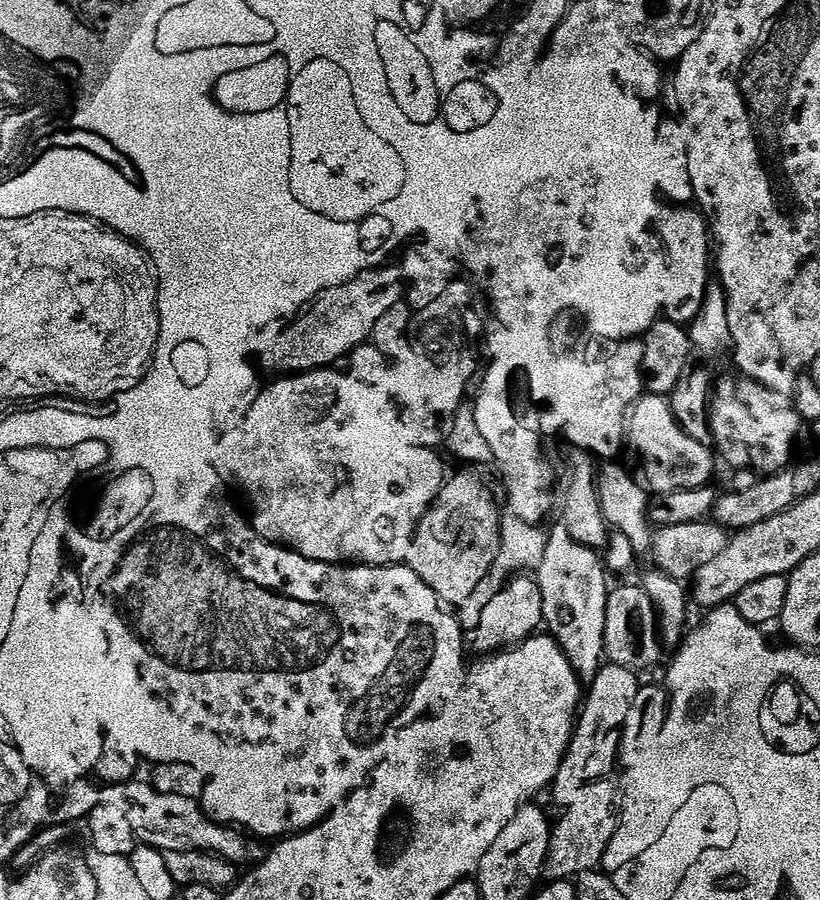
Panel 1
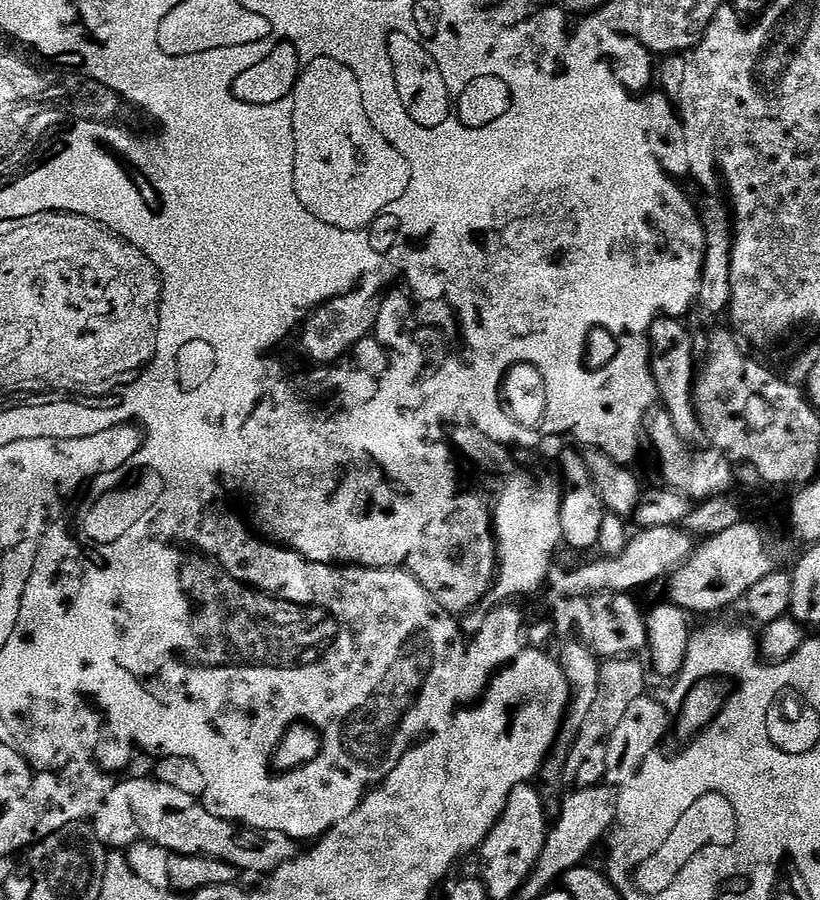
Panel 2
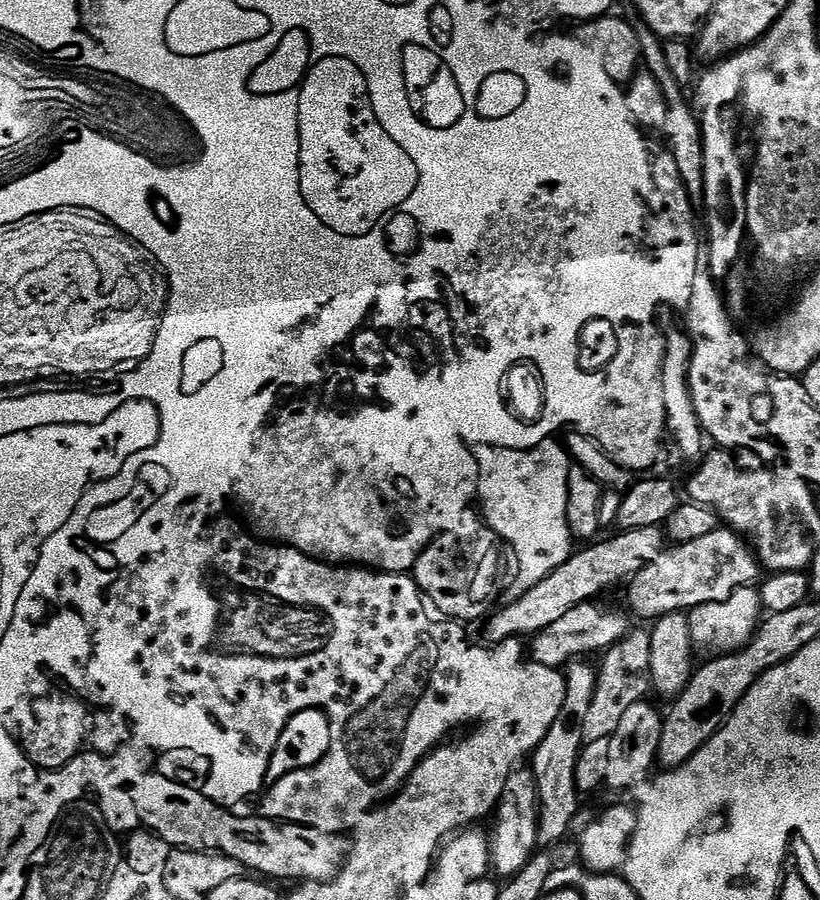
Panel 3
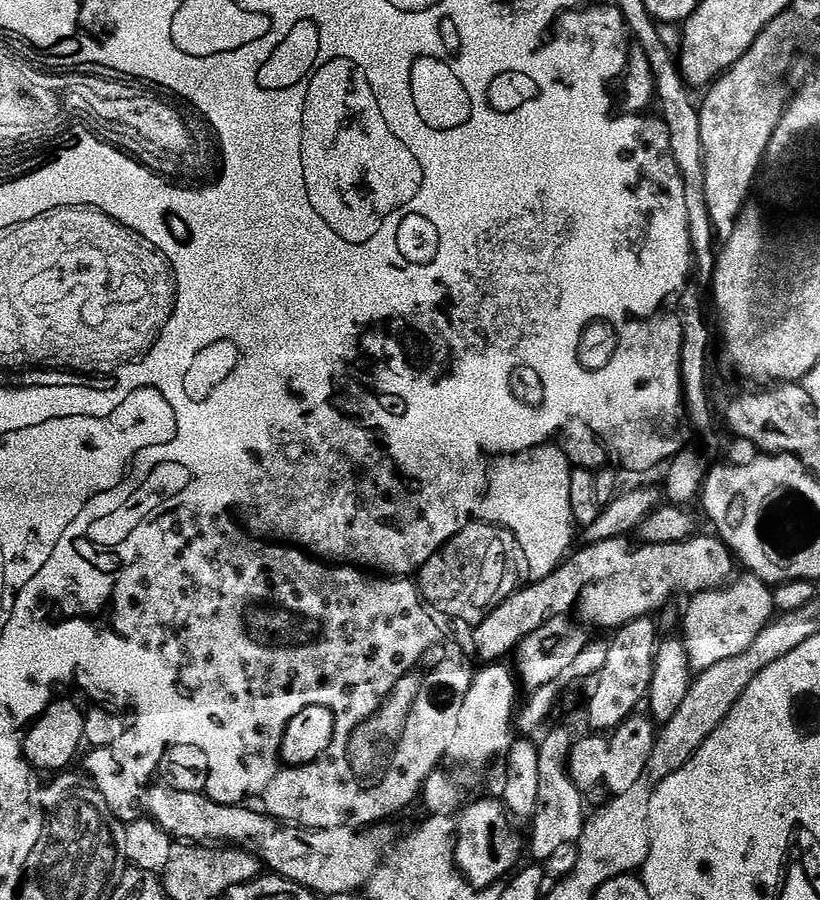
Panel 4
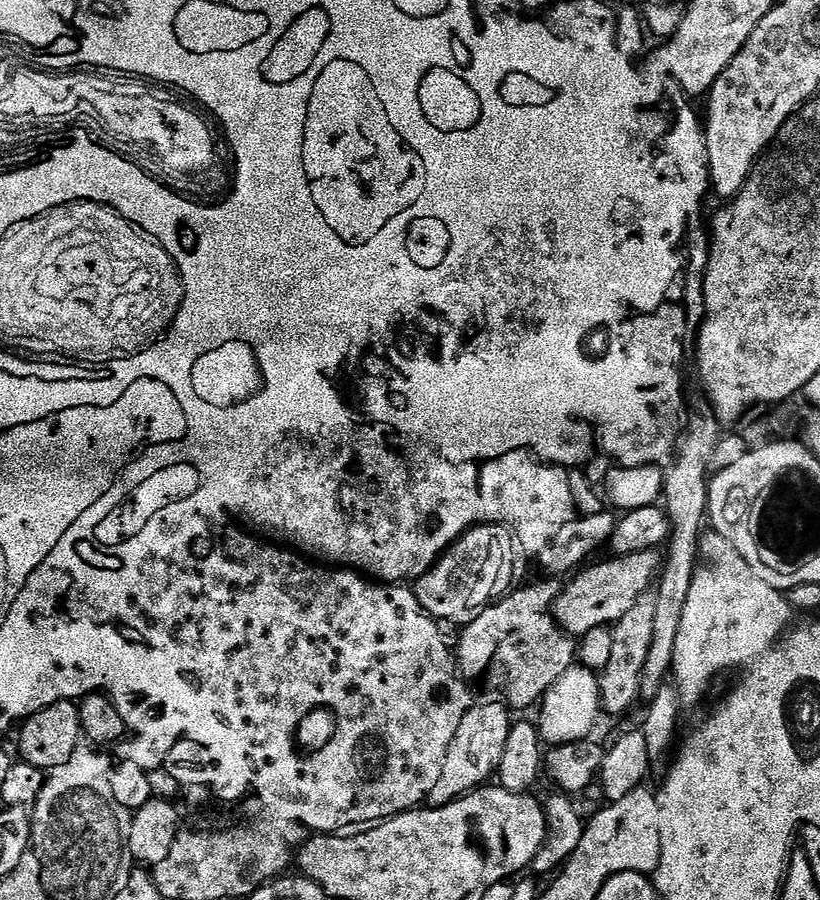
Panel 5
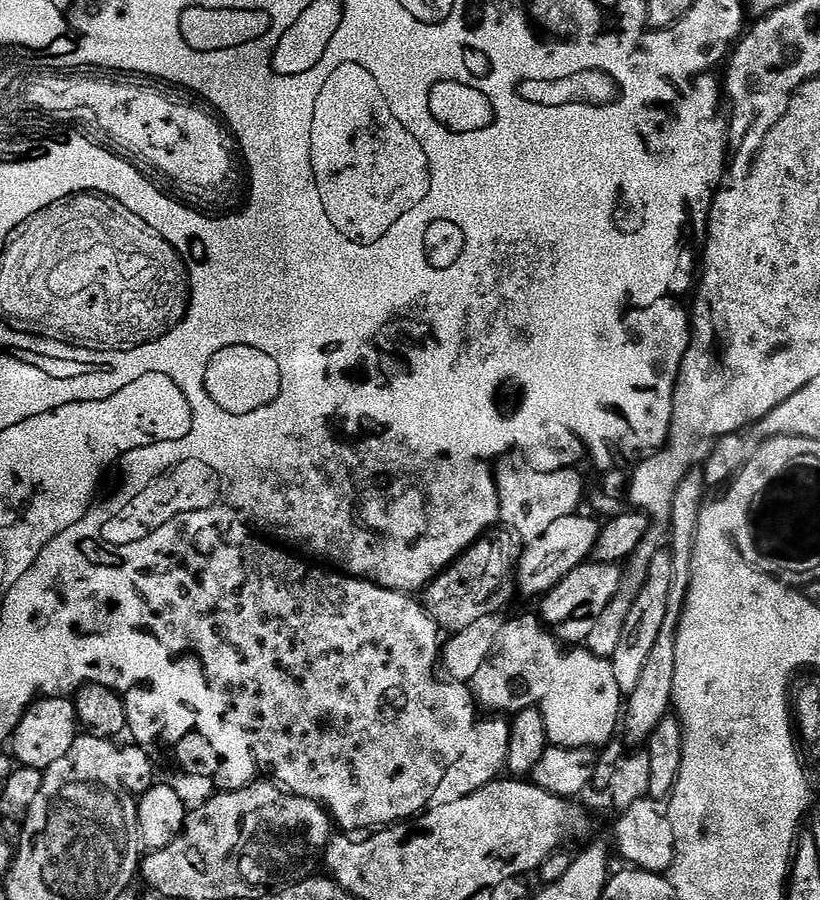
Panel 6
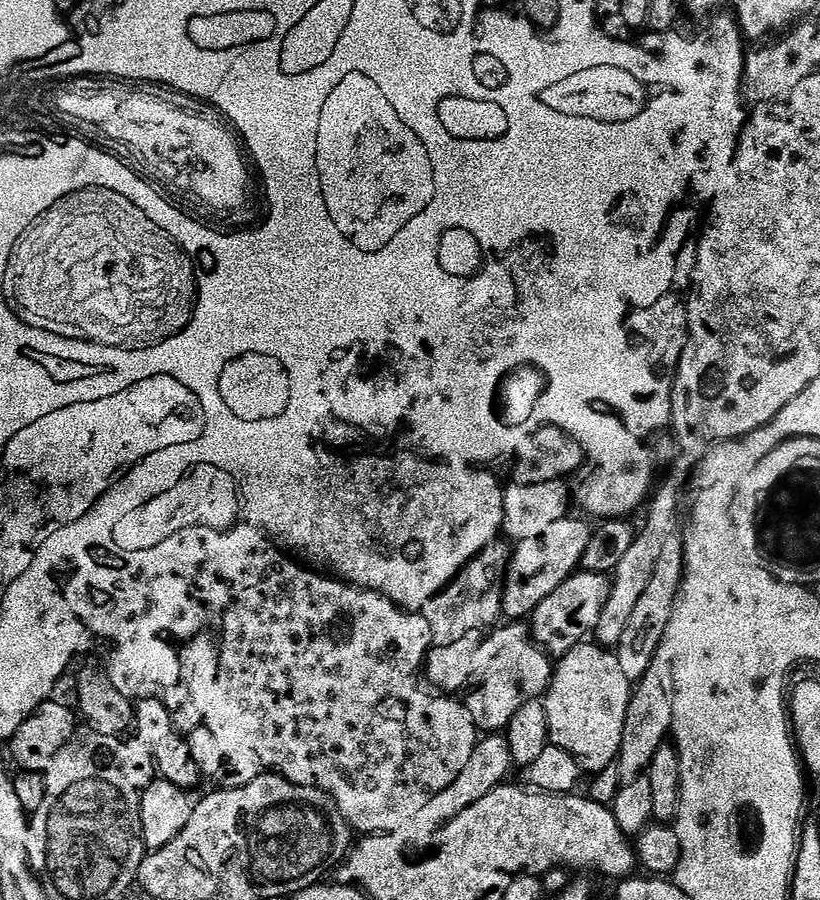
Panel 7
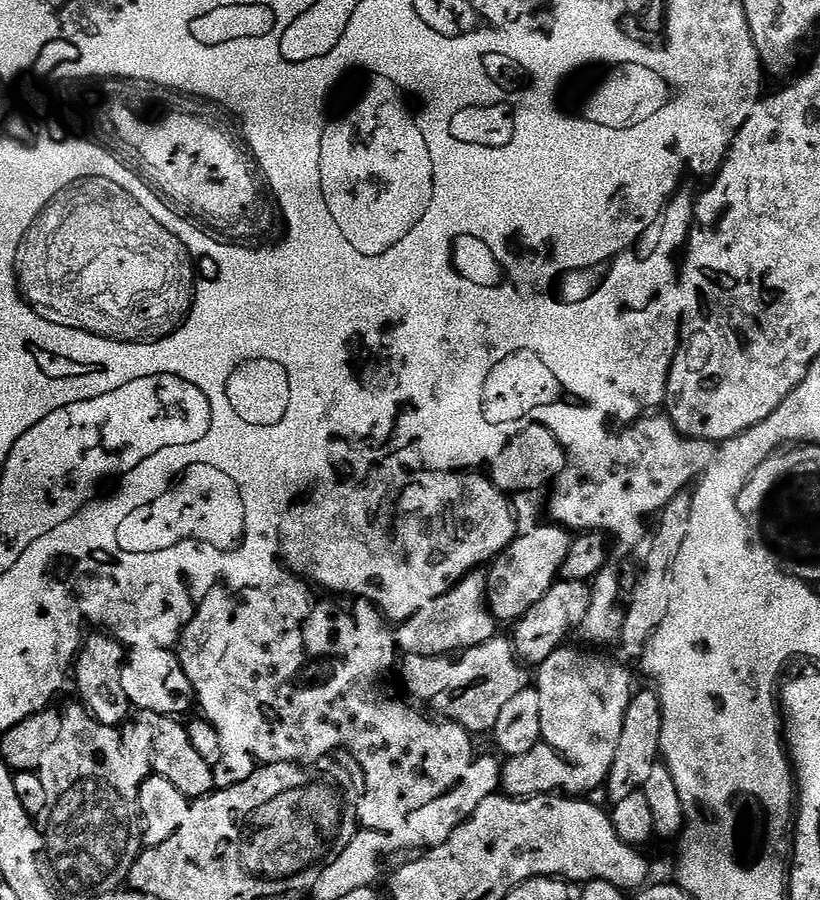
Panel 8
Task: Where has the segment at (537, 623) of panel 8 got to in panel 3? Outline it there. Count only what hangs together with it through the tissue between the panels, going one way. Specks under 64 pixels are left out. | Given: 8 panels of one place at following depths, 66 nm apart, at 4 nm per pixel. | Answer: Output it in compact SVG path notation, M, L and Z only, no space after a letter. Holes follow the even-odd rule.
M721 526L706 534L706 538L694 538L694 542L668 546L660 551L658 558L627 581L627 607L633 617L641 616L647 622L655 622L661 616L687 613L710 602L726 602L730 594L749 587L761 572L756 554L744 537Z

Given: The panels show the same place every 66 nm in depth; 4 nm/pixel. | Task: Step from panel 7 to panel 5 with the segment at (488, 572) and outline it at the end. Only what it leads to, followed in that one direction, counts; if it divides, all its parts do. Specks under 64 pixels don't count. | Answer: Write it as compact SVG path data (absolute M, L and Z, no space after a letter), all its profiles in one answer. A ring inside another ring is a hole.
M498 523L473 526L436 561L427 576L415 581L414 591L425 612L437 621L469 624L482 610L513 591L518 545L510 528Z

